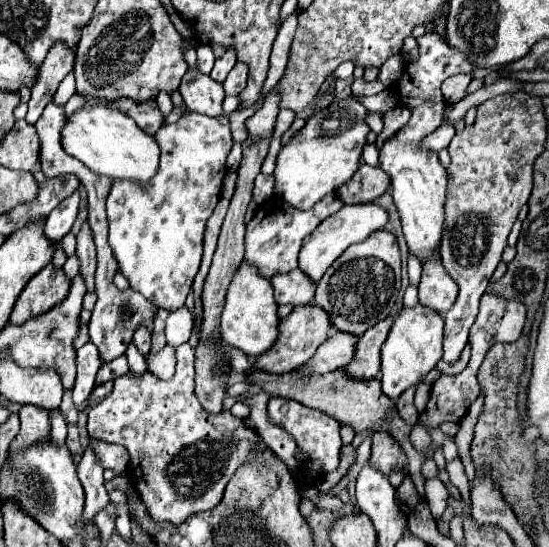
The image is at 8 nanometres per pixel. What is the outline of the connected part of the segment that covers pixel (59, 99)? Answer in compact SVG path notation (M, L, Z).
M71 71L61 82L57 91L53 95L53 101L57 105L65 105L73 94L76 93L76 81Z

